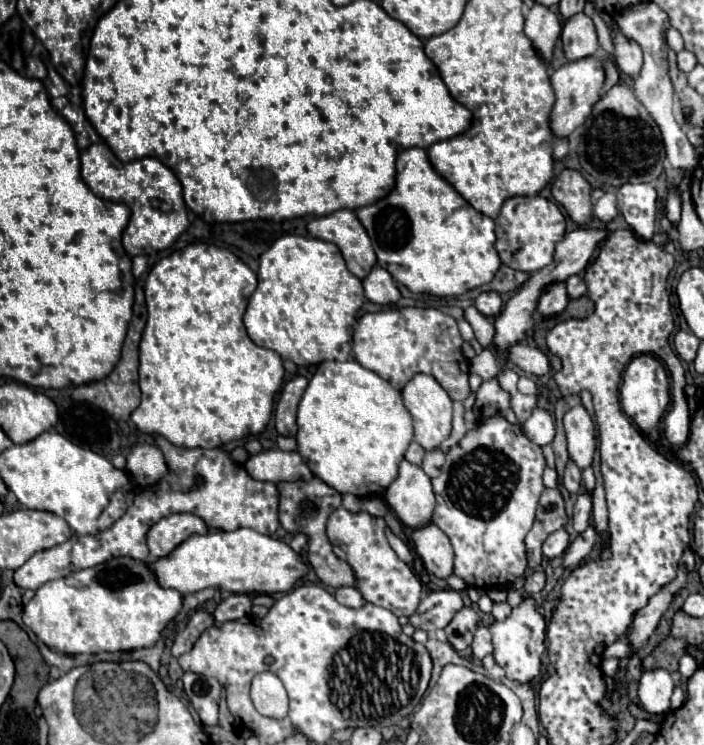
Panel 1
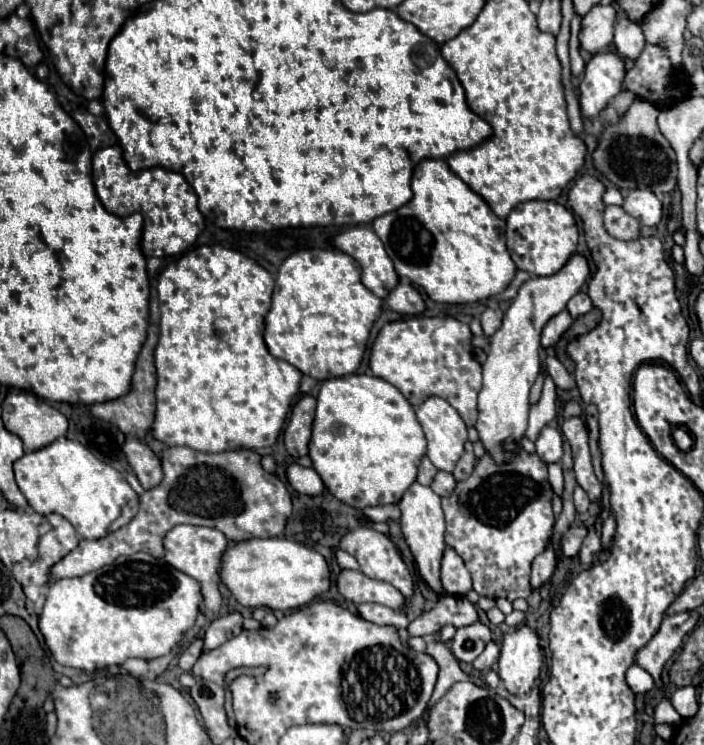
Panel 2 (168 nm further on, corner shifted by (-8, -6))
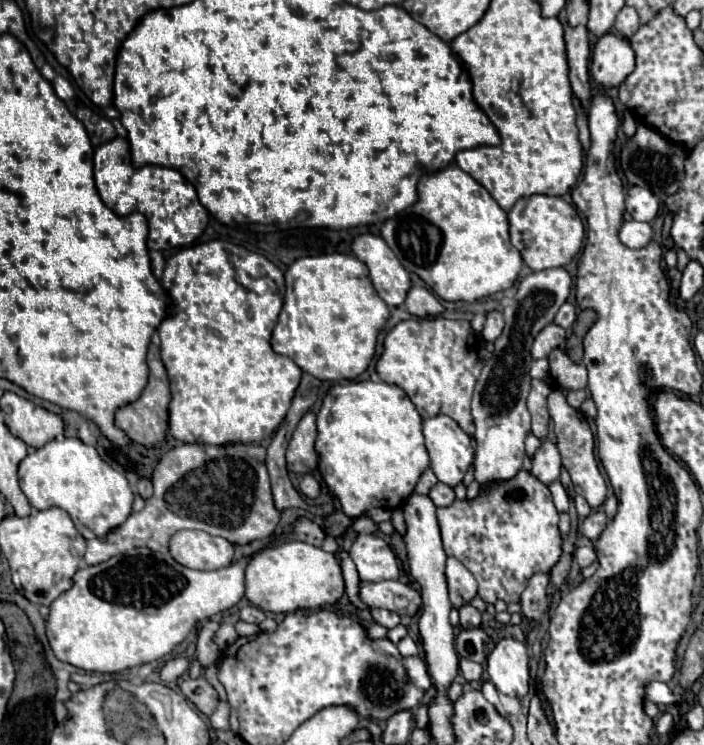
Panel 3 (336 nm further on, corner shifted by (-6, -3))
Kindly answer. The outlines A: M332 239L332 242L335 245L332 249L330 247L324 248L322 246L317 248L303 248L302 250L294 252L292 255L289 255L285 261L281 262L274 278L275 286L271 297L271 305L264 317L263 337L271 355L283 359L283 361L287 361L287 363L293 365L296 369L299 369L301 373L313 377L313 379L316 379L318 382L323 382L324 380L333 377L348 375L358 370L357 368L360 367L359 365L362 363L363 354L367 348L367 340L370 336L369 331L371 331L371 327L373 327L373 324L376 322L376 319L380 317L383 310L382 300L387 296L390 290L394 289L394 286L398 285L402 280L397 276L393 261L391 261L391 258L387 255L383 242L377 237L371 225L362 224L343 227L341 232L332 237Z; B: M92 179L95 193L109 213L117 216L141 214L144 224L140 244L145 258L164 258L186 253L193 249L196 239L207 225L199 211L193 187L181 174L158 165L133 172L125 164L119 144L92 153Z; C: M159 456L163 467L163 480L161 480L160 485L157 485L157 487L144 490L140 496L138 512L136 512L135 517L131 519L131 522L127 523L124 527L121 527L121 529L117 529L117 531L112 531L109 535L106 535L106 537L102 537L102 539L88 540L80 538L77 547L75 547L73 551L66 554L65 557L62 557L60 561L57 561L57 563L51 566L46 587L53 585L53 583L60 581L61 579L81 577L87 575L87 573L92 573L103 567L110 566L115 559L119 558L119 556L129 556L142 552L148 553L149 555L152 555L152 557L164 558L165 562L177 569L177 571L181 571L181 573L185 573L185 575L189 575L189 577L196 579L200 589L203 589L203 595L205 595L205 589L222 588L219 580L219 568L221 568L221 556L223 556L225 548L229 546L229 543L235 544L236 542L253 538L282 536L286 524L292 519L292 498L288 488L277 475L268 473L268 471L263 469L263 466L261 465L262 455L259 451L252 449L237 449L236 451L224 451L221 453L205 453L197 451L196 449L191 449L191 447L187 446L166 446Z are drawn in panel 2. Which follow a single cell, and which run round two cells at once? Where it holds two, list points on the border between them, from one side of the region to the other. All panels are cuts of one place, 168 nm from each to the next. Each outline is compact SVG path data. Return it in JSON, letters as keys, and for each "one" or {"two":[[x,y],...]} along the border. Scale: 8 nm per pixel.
{"A":{"two":[[334,248],[346,252],[359,265],[360,280],[382,299]]},"B":"one","C":{"two":[[229,542],[216,528],[211,526],[188,523],[175,524],[163,537],[164,557]]}}

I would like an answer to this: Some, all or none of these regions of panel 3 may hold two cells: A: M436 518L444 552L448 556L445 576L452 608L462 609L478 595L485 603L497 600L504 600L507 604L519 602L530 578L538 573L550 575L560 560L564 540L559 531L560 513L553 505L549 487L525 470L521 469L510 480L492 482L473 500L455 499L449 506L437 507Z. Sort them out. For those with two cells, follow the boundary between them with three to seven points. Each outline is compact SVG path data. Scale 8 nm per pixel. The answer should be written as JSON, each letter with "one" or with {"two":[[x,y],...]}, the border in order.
{"A":{"two":[[448,557],[454,557],[472,575],[477,585],[478,594]]}}

